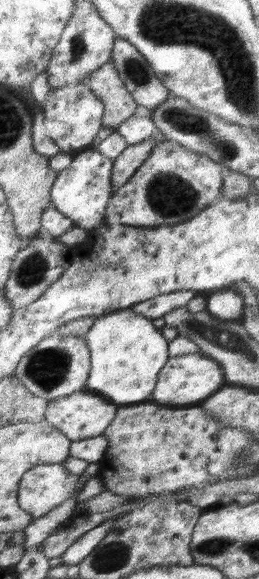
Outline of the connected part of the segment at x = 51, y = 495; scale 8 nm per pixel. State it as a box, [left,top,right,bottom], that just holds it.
[19,463,79,520]

